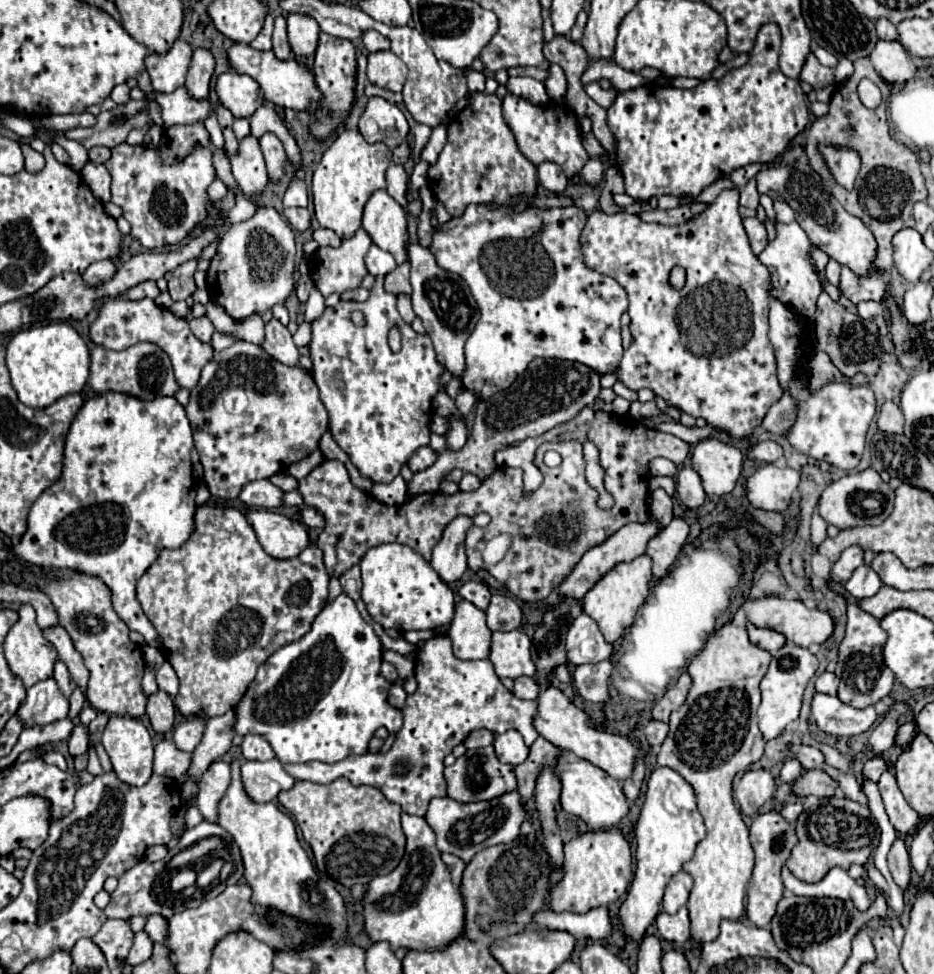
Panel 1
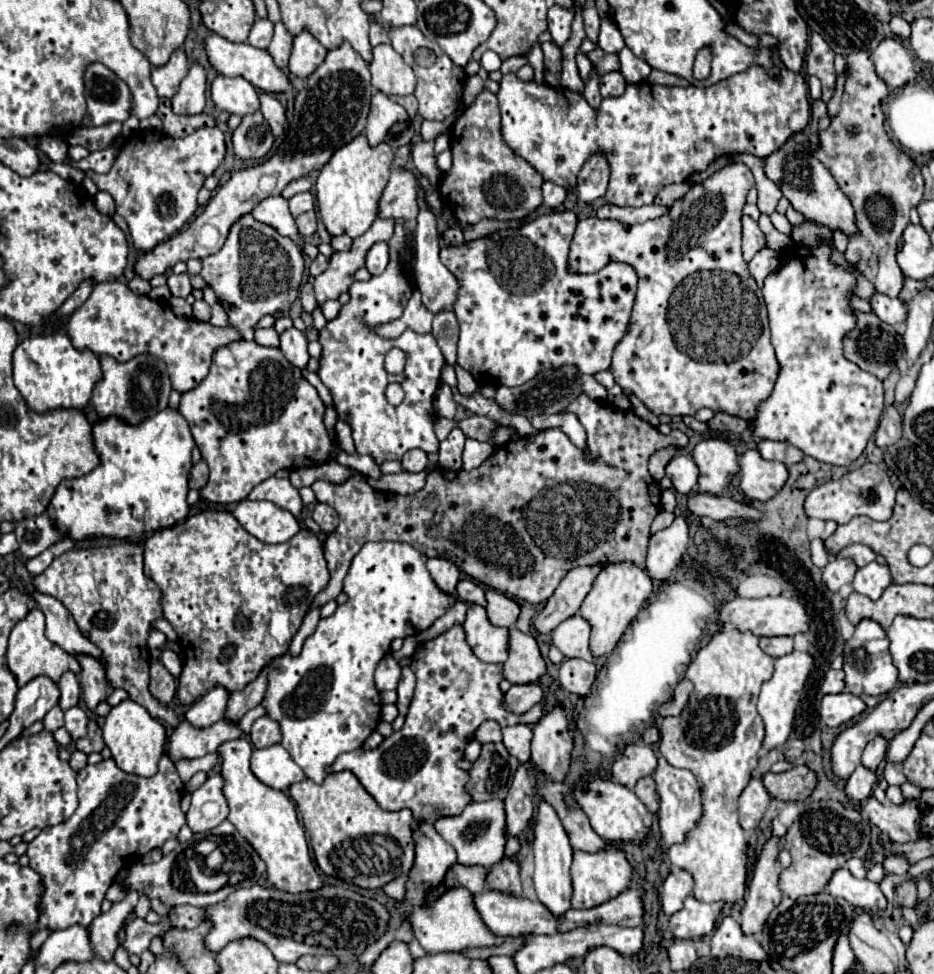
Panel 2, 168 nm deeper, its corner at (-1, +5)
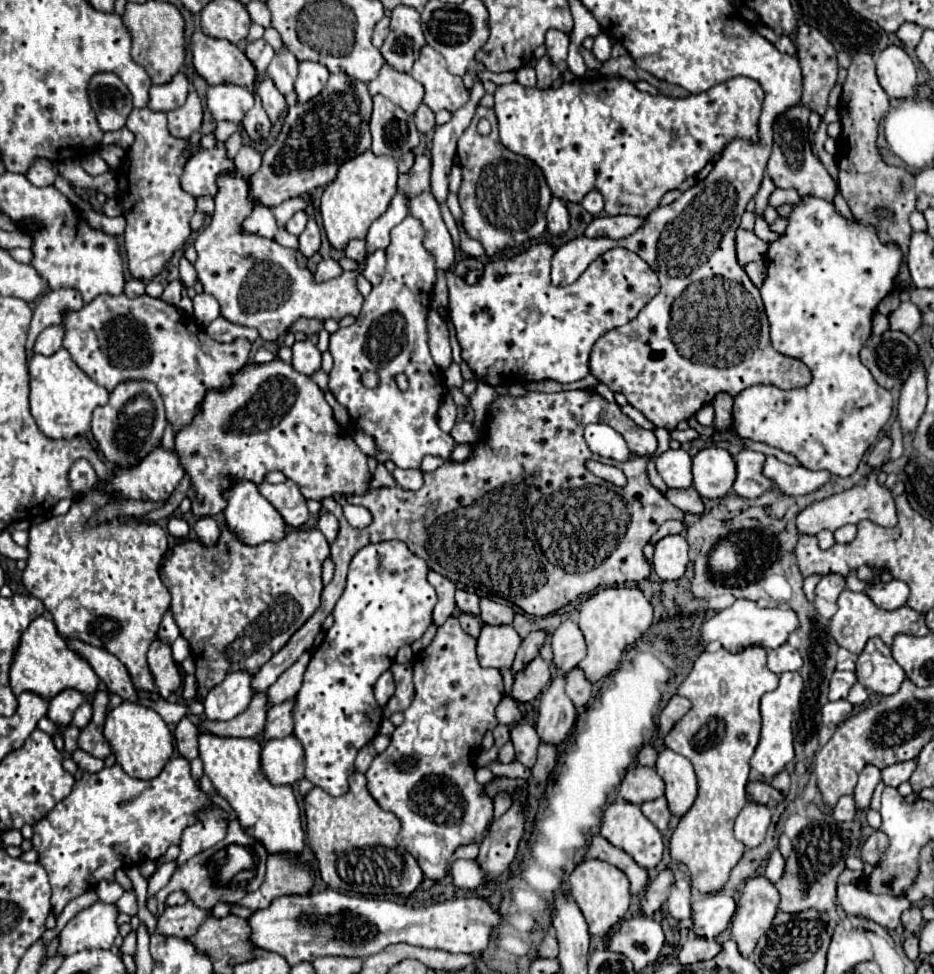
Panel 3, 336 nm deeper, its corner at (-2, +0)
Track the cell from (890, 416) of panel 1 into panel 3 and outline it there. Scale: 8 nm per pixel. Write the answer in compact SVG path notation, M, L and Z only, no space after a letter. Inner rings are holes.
M888 436L880 438L880 440L874 444L874 448L870 450L868 466L870 466L870 468L880 468L880 466L884 464L884 460L888 458L888 454L890 454L890 446L892 446L892 440L890 440Z

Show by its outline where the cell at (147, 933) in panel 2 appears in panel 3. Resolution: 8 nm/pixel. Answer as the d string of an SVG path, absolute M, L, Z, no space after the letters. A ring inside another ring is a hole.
M186 902L182 906L168 906L164 914L158 918L156 932L178 936L178 938L190 938L198 932L198 928L204 924L206 918L212 916L212 910L198 908L194 902Z

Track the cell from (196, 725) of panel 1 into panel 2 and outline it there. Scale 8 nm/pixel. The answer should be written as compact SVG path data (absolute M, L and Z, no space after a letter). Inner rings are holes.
M215 687L213 691L209 691L201 699L197 699L187 709L185 719L197 729L211 727L213 723L217 723L223 717L223 711L225 711L225 705L227 705L227 697L229 697L229 693L223 687Z

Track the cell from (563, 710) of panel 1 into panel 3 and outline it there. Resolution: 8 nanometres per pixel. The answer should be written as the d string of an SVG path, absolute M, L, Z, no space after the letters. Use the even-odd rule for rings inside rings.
M636 766L636 768L630 768L626 778L622 780L620 796L630 804L640 806L644 802L664 796L664 782L654 768Z

